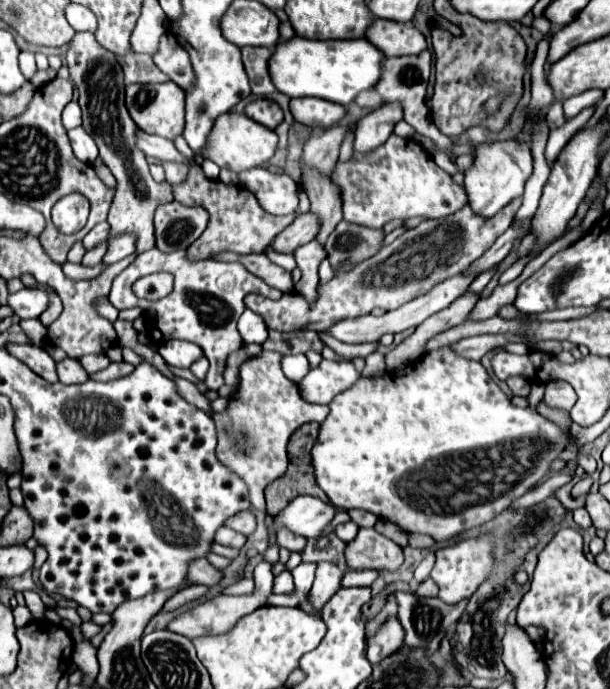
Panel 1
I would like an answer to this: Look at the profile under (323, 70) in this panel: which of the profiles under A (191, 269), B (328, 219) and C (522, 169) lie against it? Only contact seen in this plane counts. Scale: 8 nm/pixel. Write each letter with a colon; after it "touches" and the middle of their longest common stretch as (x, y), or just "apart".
A: apart
B: apart
C: apart

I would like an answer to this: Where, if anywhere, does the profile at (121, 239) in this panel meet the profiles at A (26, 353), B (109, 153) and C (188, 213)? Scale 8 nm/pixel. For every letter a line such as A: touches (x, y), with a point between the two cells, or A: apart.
A: apart
B: touches (130, 231)
C: apart

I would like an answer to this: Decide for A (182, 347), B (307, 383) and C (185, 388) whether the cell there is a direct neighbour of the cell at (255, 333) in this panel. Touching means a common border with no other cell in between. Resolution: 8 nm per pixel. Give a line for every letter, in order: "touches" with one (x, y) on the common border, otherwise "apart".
A: apart
B: apart
C: apart

